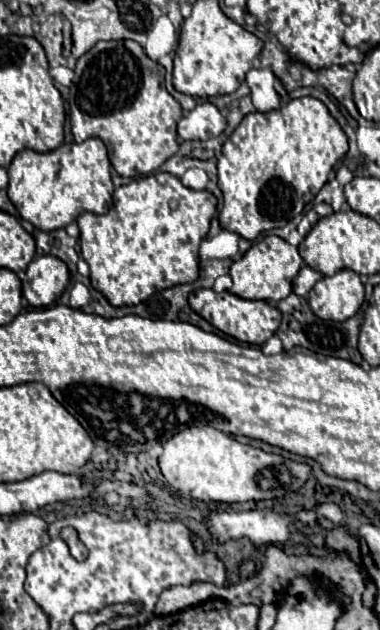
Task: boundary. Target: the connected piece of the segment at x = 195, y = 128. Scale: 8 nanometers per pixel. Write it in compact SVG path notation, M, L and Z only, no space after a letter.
M200 103L178 121L180 139L214 139L226 129L226 117L212 103Z

